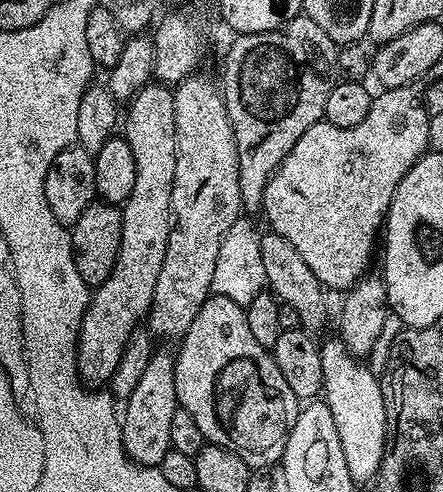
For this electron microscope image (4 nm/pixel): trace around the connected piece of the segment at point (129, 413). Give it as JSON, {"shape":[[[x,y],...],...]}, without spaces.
{"shape":[[[153,353],[150,364],[146,364],[146,372],[138,383],[138,388],[123,403],[122,425],[125,452],[139,466],[159,467],[162,456],[172,449],[170,444],[170,423],[174,412],[178,409],[176,389],[174,388],[173,355]]]}

